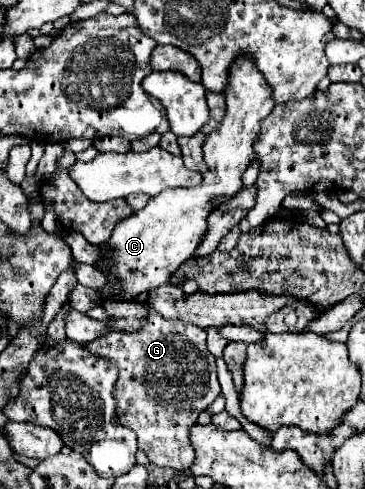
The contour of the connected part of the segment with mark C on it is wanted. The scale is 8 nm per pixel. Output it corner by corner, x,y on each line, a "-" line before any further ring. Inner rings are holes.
240,56
228,70
228,84
224,88
226,114
216,130
212,130
204,140
204,160
208,172
202,174
204,180
196,188
164,190
154,196
142,210
134,212
130,218
116,224
110,240
106,242
108,252
96,262
96,268
104,274
106,286
98,290
100,302
104,306
106,298
132,300
142,292
150,292
170,280
170,276
194,254
202,242
206,230
206,218
212,212
212,204
220,198
232,198
242,186
242,172
254,158
254,138
258,138
260,120
266,118
274,108
272,88
264,80
256,62
248,56
-
110,282
116,282
118,292
110,290

